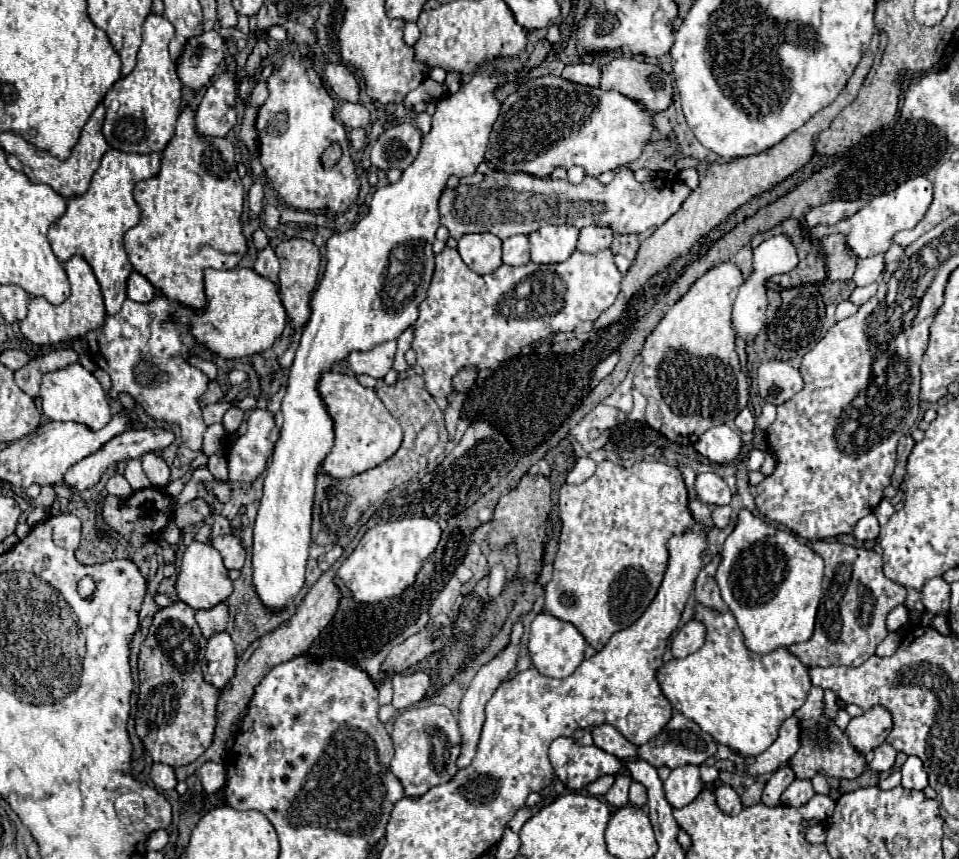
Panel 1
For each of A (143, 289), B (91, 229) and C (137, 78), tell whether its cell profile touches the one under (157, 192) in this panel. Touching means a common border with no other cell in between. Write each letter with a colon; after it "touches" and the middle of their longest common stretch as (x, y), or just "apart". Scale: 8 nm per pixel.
A: touches (145, 277)
B: touches (139, 210)
C: touches (173, 133)

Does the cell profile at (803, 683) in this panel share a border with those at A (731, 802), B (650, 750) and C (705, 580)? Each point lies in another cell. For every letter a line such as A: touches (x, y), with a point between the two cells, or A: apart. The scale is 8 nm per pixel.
A: apart
B: touches (697, 725)
C: touches (711, 609)

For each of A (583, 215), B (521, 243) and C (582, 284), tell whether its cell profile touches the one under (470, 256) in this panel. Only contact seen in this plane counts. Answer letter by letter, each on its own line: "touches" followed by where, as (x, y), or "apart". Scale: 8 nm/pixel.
A: touches (482, 232)
B: touches (501, 252)
C: touches (472, 269)

